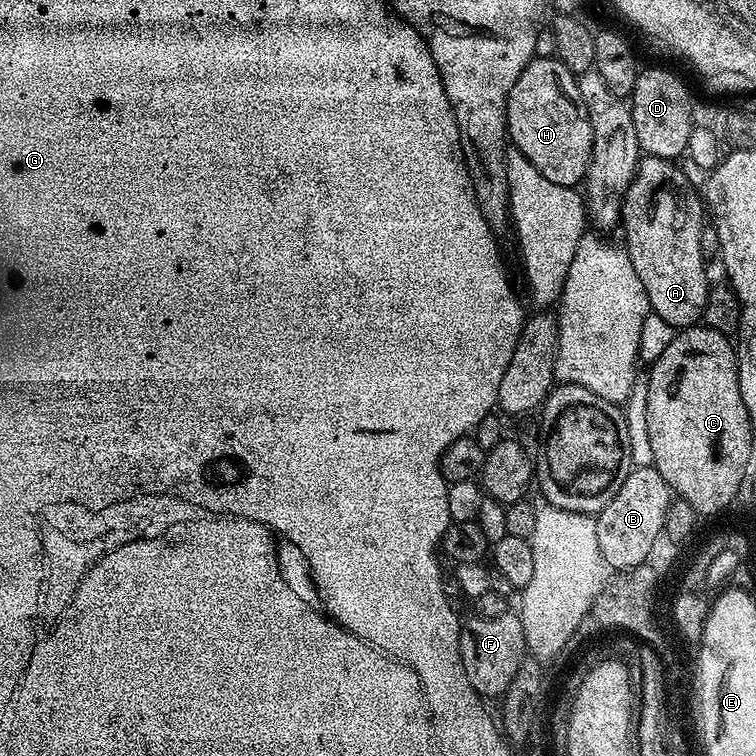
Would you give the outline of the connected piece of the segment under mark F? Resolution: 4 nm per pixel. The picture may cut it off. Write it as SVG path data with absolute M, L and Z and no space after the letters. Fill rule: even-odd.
M505 614L498 618L475 618L463 621L458 632L460 661L470 678L470 686L481 698L503 697L507 687L514 682L515 674L526 660L522 622L519 615Z

